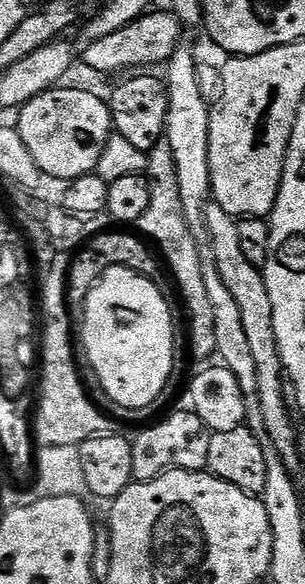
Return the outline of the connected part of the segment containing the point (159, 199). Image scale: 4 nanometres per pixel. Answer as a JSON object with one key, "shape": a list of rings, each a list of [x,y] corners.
{"shape":[[[164,140],[159,141],[155,144],[155,148],[151,148],[148,153],[149,163],[146,166],[145,174],[147,175],[150,183],[149,183],[149,191],[151,192],[151,200],[147,204],[147,212],[143,212],[143,216],[135,223],[136,229],[140,231],[142,235],[146,239],[152,240],[154,238],[157,241],[156,249],[160,251],[162,250],[165,253],[164,261],[167,263],[169,261],[169,266],[173,269],[173,278],[177,281],[177,286],[181,289],[181,294],[185,297],[185,306],[189,309],[189,338],[193,341],[193,354],[197,358],[209,358],[212,359],[215,354],[215,312],[211,312],[211,300],[207,296],[207,287],[203,284],[203,268],[199,268],[199,248],[195,244],[195,236],[191,236],[191,228],[187,228],[187,216],[183,216],[183,200],[179,196],[179,175],[175,173],[175,156],[171,153],[171,144],[167,144]]]}

